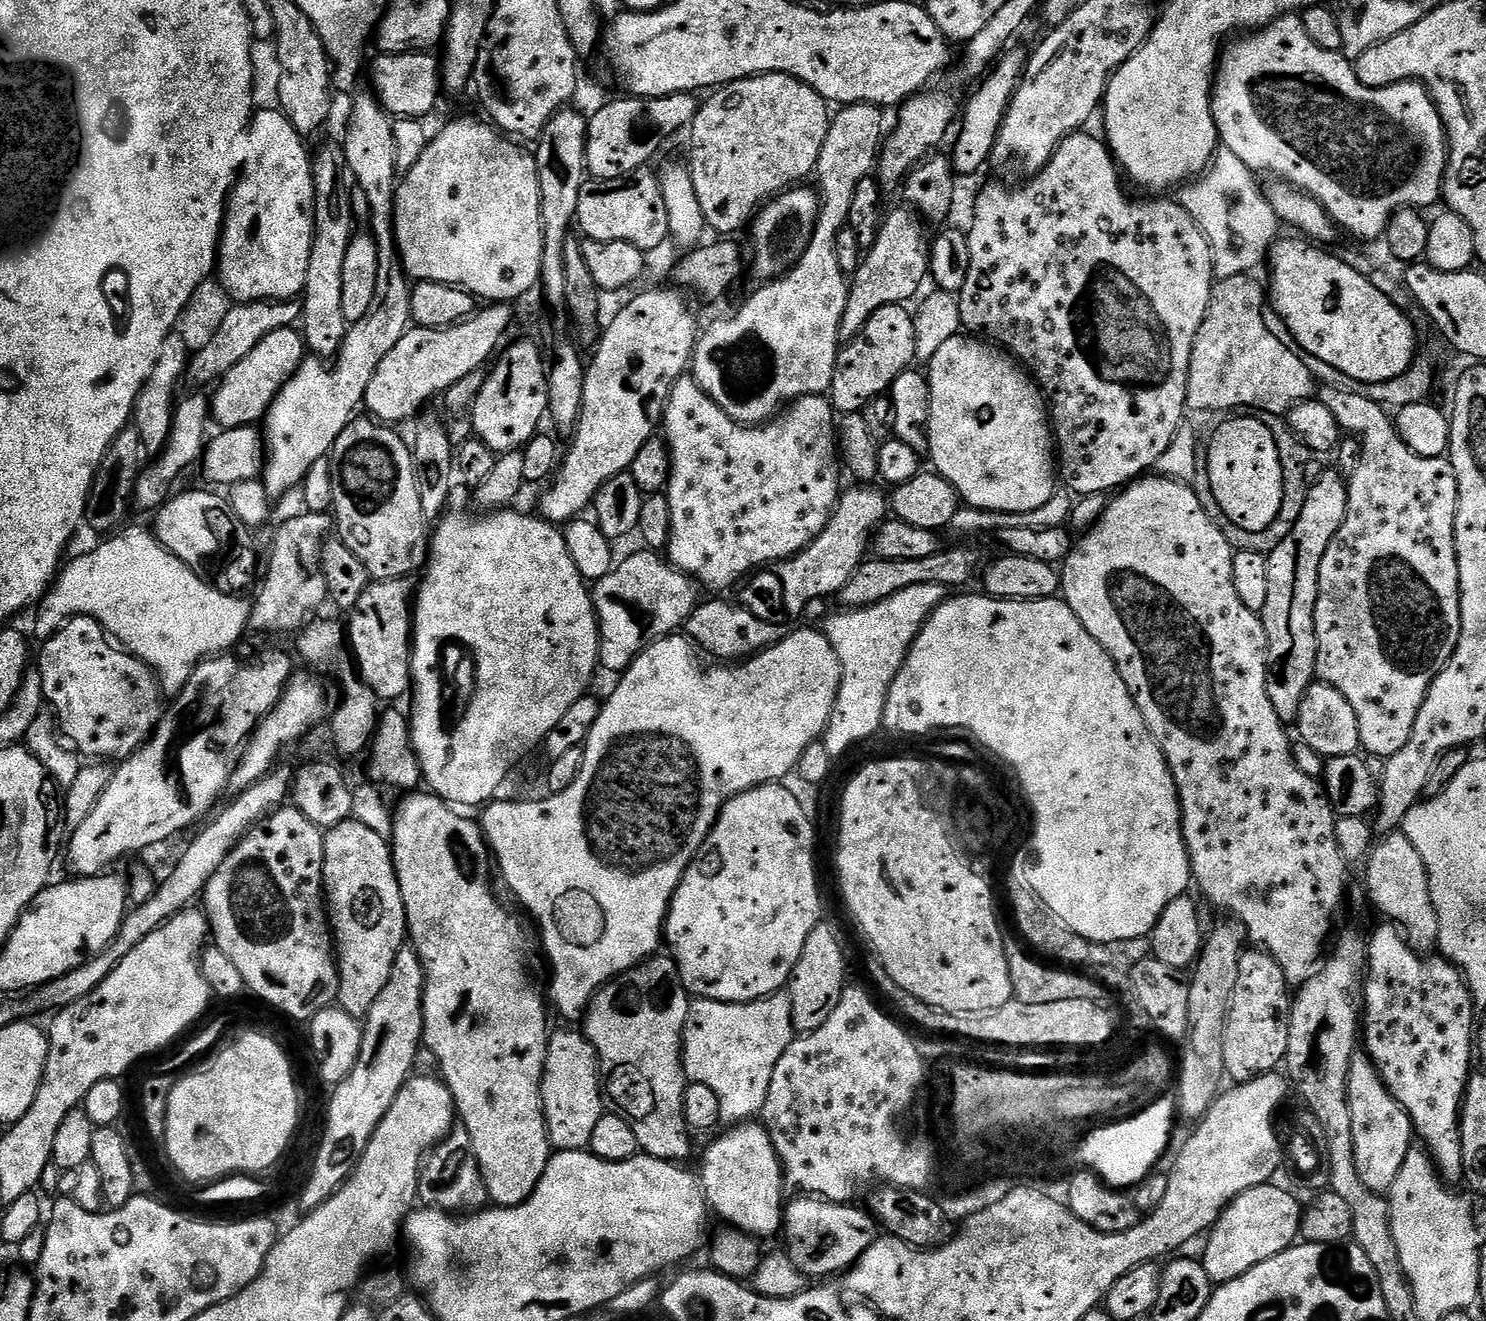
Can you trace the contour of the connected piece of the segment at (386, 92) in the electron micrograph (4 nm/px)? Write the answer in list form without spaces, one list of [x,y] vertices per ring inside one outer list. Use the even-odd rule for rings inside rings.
[[[409,50],[377,55],[372,64],[372,84],[383,109],[392,118],[415,120],[425,118],[436,108],[442,93],[440,64],[424,50]],[[376,87],[376,88],[375,88]]]

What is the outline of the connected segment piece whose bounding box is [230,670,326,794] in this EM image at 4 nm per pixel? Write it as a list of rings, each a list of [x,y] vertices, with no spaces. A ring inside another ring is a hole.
[[[297,671],[292,679],[288,682],[288,687],[285,688],[282,698],[274,706],[274,710],[264,721],[256,725],[256,731],[252,733],[252,737],[244,746],[244,751],[240,753],[240,761],[236,764],[235,770],[232,772],[232,783],[230,785],[233,793],[239,794],[245,792],[250,786],[254,786],[263,776],[268,775],[273,768],[277,767],[280,755],[287,750],[291,744],[296,744],[311,728],[316,728],[320,723],[325,723],[326,712],[324,716],[324,688],[319,684],[321,681],[317,679],[311,671]]]

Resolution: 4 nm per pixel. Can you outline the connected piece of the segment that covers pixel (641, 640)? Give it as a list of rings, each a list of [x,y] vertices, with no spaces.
[[[639,551],[619,561],[591,589],[600,627],[599,667],[615,674],[623,674],[649,644],[679,633],[702,600],[693,577],[672,567],[659,551]]]

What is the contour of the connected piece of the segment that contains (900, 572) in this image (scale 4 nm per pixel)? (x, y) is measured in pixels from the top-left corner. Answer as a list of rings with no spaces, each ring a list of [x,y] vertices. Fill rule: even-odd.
[[[948,548],[930,554],[930,558],[906,558],[905,560],[865,559],[860,569],[846,582],[846,586],[838,593],[845,609],[869,608],[890,594],[898,594],[898,590],[906,590],[910,586],[923,586],[926,582],[942,586],[945,590],[960,590],[963,584],[977,579],[981,571],[980,552],[976,548]],[[977,571],[977,572],[976,572]],[[956,588],[956,589],[952,589]]]

